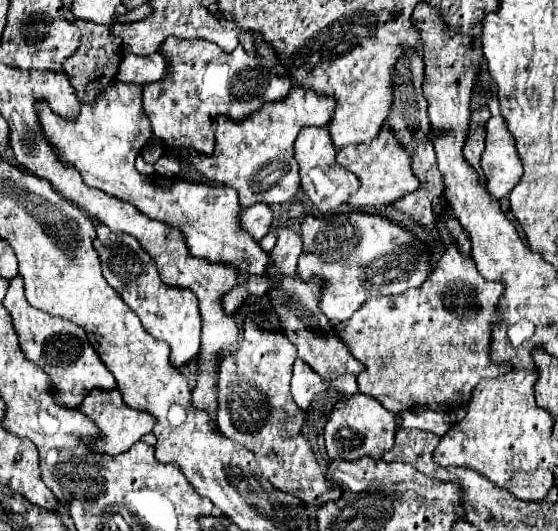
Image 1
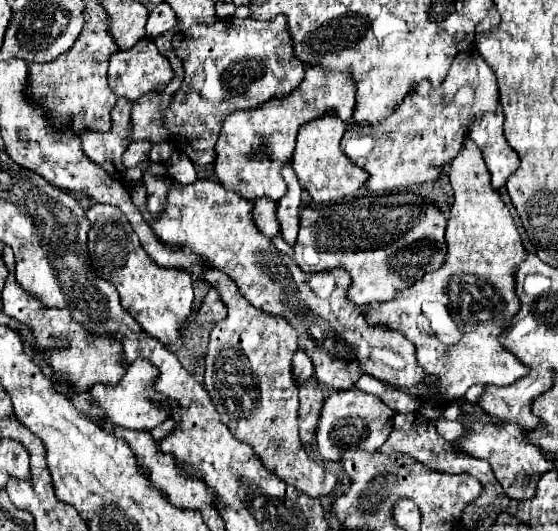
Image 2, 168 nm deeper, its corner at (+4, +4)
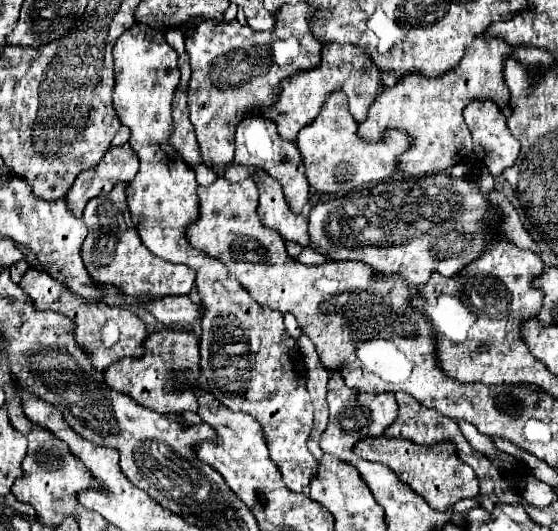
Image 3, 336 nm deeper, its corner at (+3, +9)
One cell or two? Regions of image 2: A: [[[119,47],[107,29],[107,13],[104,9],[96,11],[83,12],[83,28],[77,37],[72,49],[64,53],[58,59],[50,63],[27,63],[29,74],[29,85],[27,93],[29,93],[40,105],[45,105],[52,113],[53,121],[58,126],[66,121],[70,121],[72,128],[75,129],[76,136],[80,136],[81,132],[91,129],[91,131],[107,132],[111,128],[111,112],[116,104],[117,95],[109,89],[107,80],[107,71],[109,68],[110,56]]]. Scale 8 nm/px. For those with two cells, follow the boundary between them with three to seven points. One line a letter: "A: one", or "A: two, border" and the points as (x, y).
A: one

